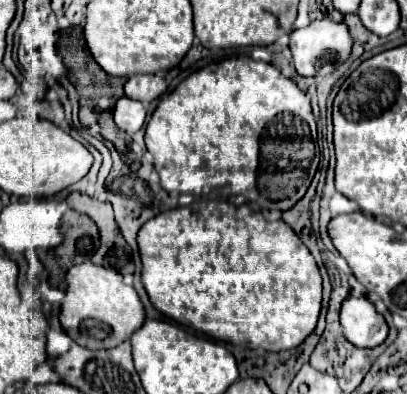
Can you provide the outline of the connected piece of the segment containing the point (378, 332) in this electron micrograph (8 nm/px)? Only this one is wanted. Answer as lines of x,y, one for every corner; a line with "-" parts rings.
348,296
342,302
340,324
348,342
360,348
376,348
388,338
388,324
366,298

